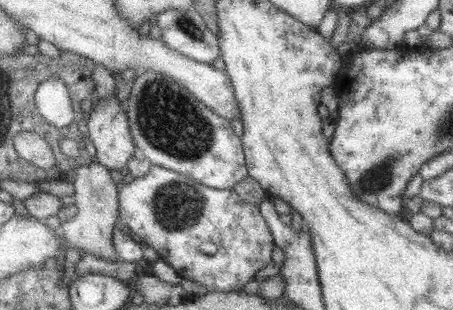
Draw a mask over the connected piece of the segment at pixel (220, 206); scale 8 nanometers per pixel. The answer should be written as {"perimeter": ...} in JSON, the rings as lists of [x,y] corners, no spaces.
{"perimeter":[[[153,165],[142,177],[119,186],[120,218],[130,233],[145,246],[152,247],[183,276],[186,283],[203,285],[209,292],[231,293],[242,291],[246,283],[254,280],[260,269],[272,263],[274,237],[261,206],[242,201],[234,190],[210,187],[187,175]]]}

